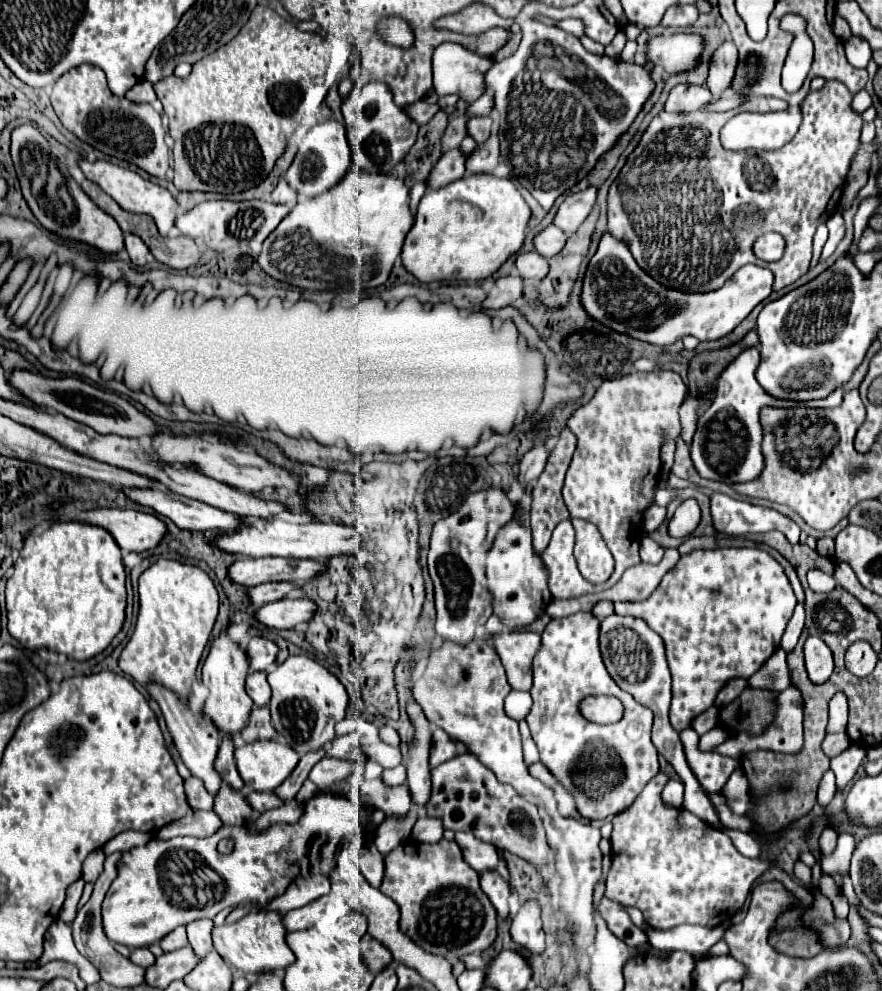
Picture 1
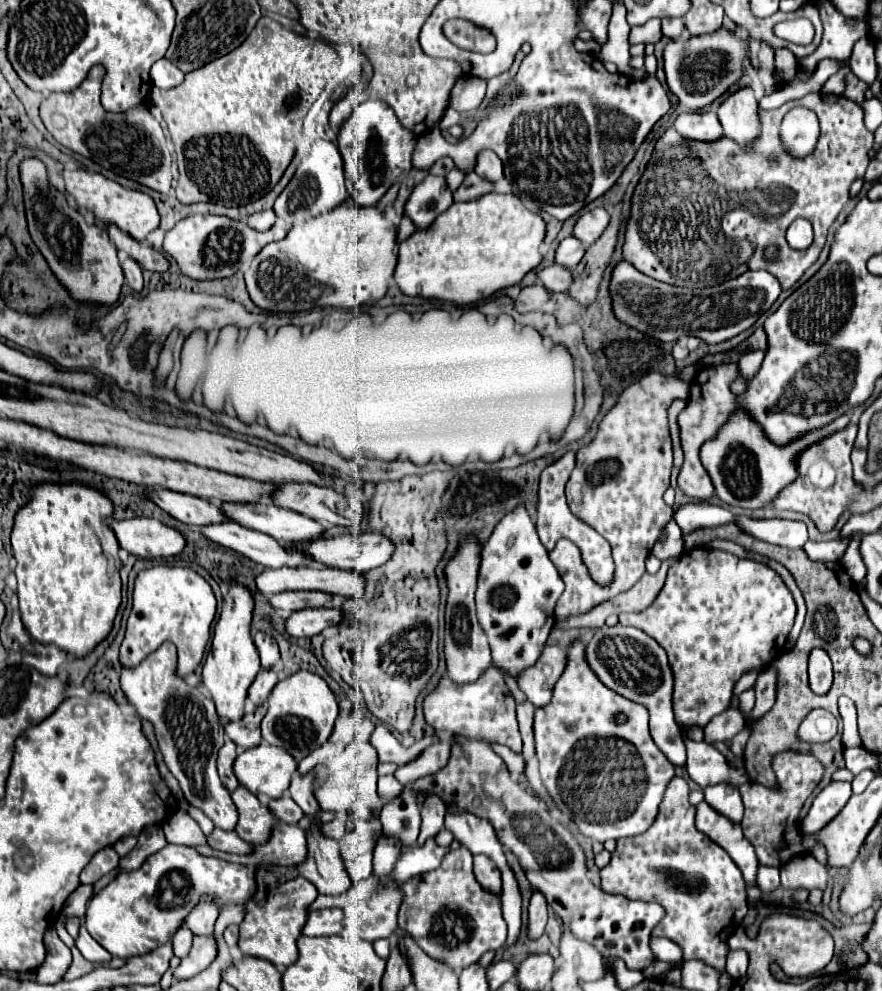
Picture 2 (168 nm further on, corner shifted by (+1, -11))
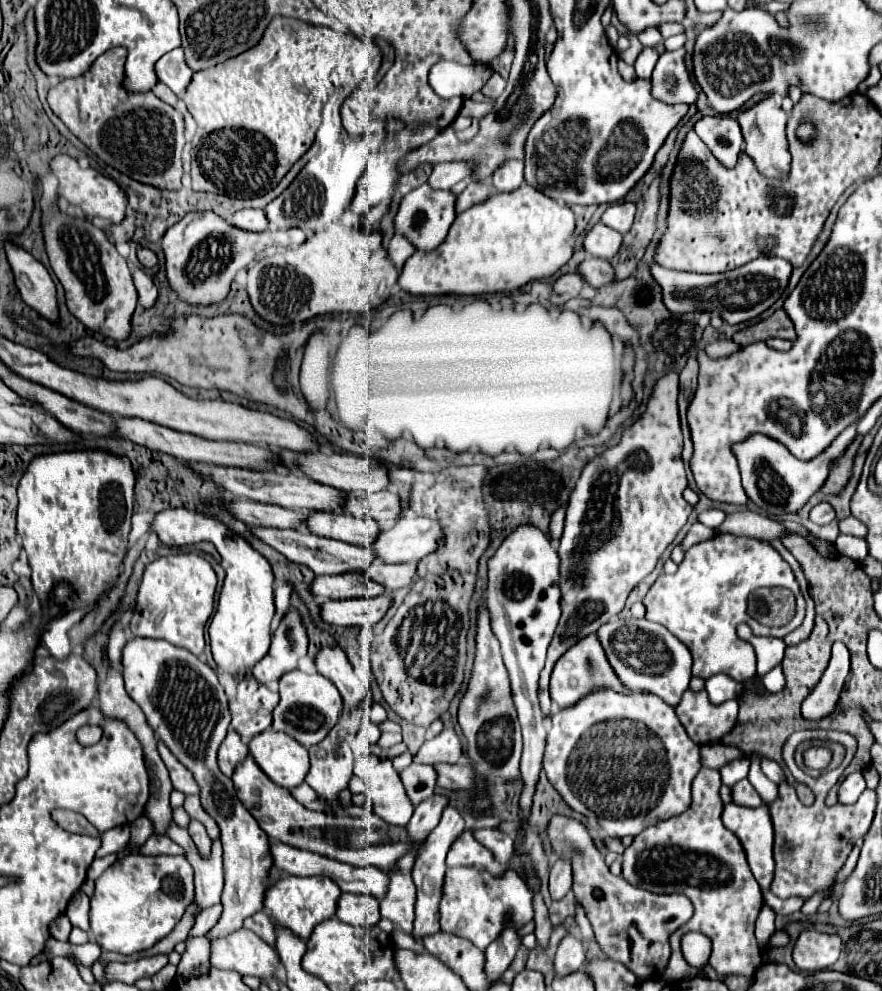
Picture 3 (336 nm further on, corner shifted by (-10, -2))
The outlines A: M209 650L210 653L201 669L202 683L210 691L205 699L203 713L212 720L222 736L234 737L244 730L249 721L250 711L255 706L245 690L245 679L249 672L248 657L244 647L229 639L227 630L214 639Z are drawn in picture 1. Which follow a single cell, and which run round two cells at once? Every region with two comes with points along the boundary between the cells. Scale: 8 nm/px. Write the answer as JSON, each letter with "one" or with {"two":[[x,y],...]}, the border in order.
{"A":"one"}

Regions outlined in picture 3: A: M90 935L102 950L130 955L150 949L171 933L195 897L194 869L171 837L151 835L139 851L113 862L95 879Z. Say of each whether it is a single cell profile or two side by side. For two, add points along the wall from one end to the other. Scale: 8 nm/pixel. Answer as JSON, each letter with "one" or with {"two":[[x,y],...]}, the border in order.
{"A":{"two":[[138,851],[144,855],[160,853],[179,853],[184,855]]}}

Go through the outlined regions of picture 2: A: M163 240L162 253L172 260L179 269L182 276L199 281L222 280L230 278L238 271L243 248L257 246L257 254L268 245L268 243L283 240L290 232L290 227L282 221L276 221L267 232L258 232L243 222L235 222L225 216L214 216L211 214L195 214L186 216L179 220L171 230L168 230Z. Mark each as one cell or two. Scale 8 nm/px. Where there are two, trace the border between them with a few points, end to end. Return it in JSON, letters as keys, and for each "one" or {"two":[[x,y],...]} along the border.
{"A":"one"}

